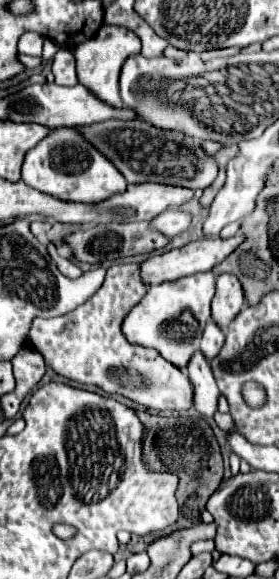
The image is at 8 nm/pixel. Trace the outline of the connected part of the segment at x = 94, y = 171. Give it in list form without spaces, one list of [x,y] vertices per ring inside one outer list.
[[[57,129],[55,133],[47,135],[35,149],[31,149],[25,155],[21,179],[33,189],[39,189],[51,197],[59,197],[61,201],[87,205],[95,205],[127,189],[125,177],[75,129]]]

